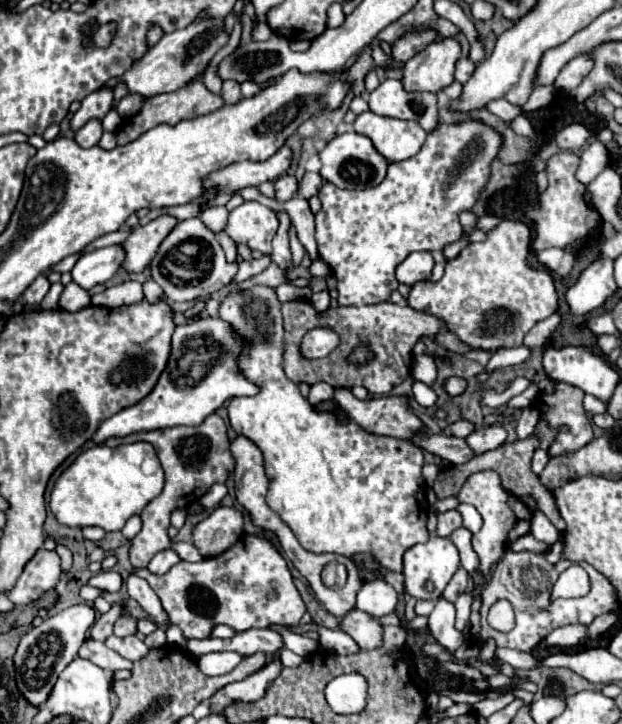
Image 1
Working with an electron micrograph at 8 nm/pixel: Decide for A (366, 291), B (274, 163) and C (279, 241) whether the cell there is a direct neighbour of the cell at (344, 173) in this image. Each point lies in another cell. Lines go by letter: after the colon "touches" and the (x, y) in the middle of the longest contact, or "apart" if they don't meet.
A: touches (359, 189)
B: apart
C: apart

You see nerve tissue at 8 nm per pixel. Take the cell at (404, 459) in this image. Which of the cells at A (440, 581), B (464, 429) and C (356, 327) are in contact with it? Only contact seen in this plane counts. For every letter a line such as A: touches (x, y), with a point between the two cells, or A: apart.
A: touches (409, 548)
B: apart
C: touches (284, 348)

